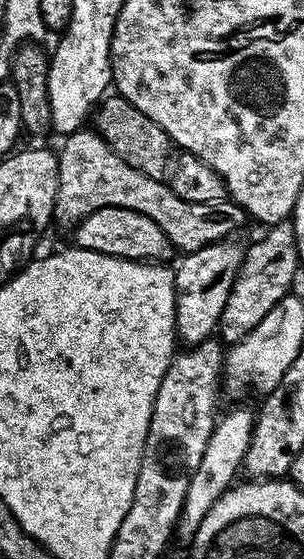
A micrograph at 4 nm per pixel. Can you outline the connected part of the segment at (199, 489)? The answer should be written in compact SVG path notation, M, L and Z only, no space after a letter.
M234 409L231 413L223 412L217 418L212 435L208 439L208 447L204 447L204 456L200 458L200 467L196 467L196 475L188 483L188 495L182 504L182 514L178 516L177 536L183 537L186 543L194 540L200 523L204 523L204 515L212 511L212 507L235 484L238 469L243 468L248 451L248 443L254 430L255 410Z

